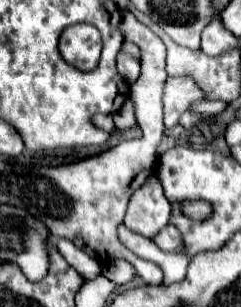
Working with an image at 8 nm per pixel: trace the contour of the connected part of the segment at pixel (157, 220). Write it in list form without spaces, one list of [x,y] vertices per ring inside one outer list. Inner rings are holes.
[[[153,175],[141,189],[137,189],[129,201],[123,225],[147,239],[153,239],[163,227],[169,225],[171,205],[163,195],[163,187],[157,175]]]

